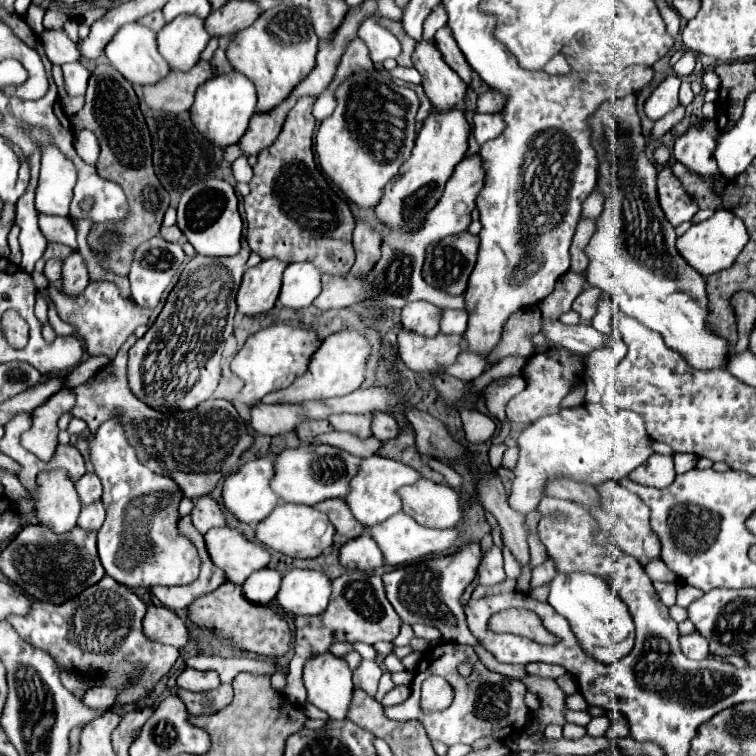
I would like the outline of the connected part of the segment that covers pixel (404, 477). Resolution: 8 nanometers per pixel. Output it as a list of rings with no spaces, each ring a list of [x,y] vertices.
[[[380,456],[364,458],[358,476],[352,480],[352,492],[346,496],[346,504],[350,506],[352,514],[356,516],[356,520],[360,524],[364,524],[366,528],[372,528],[376,524],[382,524],[390,516],[402,512],[402,498],[398,496],[398,490],[406,484],[418,482],[420,478],[422,476],[414,468],[410,468],[398,460],[380,458]]]

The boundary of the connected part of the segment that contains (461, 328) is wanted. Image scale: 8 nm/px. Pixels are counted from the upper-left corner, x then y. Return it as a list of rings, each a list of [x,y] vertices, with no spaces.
[[[442,310],[440,332],[444,334],[464,334],[468,314],[464,310]]]

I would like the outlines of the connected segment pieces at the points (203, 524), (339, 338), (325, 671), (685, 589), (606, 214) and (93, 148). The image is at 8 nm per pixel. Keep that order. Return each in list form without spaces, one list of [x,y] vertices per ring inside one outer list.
[[[210,496],[198,498],[190,516],[192,516],[196,530],[202,534],[206,534],[214,526],[226,526],[226,518],[224,518],[220,504]]]
[[[340,330],[322,342],[322,346],[316,350],[316,356],[312,356],[312,364],[308,366],[308,372],[304,376],[298,376],[294,384],[284,390],[266,394],[262,402],[282,404],[282,402],[304,402],[314,398],[332,398],[332,396],[350,394],[362,386],[366,378],[366,366],[368,366],[370,354],[372,354],[372,346],[362,332]]]
[[[324,652],[316,660],[308,660],[304,668],[304,686],[308,690],[308,702],[316,708],[324,710],[332,720],[342,720],[350,708],[354,686],[352,686],[352,670],[344,660],[332,656],[330,652]]]
[[[680,582],[680,584],[678,584],[678,600],[676,600],[676,604],[682,606],[682,608],[688,608],[688,606],[690,606],[694,600],[698,600],[702,594],[704,594],[704,592],[700,592],[698,588]]]
[[[624,96],[618,100],[610,100],[602,104],[600,112],[592,114],[592,144],[596,144],[596,152],[600,152],[600,188],[606,192],[606,210],[598,218],[598,230],[586,246],[586,254],[590,258],[590,266],[586,268],[586,276],[590,286],[598,286],[602,292],[612,296],[616,306],[644,324],[646,328],[658,332],[664,338],[664,344],[678,352],[688,366],[694,370],[716,370],[726,368],[730,358],[730,342],[708,328],[708,294],[706,294],[706,278],[694,270],[676,248],[676,232],[672,224],[668,224],[664,212],[660,212],[660,204],[656,200],[656,166],[646,152],[646,138],[640,128],[640,118],[636,112],[636,96]]]
[[[80,130],[80,132],[76,132],[74,148],[76,148],[78,156],[84,158],[90,164],[94,164],[100,154],[100,146],[92,130]]]

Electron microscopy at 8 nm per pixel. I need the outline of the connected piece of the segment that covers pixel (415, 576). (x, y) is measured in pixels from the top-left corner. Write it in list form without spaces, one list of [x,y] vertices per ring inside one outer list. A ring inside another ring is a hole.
[[[470,544],[462,548],[458,554],[452,554],[448,558],[420,560],[414,564],[400,566],[382,576],[386,596],[404,624],[416,624],[416,622],[428,624],[438,628],[444,640],[452,640],[458,644],[476,644],[476,638],[466,626],[466,616],[458,598],[462,596],[466,586],[474,580],[480,558],[482,558],[480,544]]]

